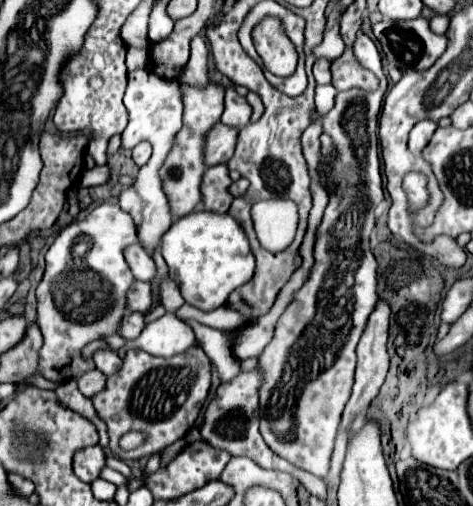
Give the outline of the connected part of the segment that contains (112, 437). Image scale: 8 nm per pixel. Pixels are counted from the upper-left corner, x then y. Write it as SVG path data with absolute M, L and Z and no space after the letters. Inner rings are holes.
M199 343L175 357L153 357L141 349L129 349L121 369L107 379L107 387L93 397L97 417L107 425L109 449L119 459L143 459L163 451L171 443L183 439L191 425L187 425L189 409L203 407L211 387L211 361ZM129 431L145 431L149 441L133 451L119 447L119 437Z

